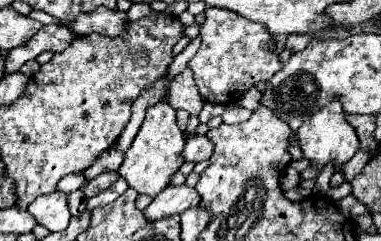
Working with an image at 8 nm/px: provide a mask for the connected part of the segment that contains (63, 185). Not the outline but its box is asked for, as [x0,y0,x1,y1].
[56,173,86,193]

